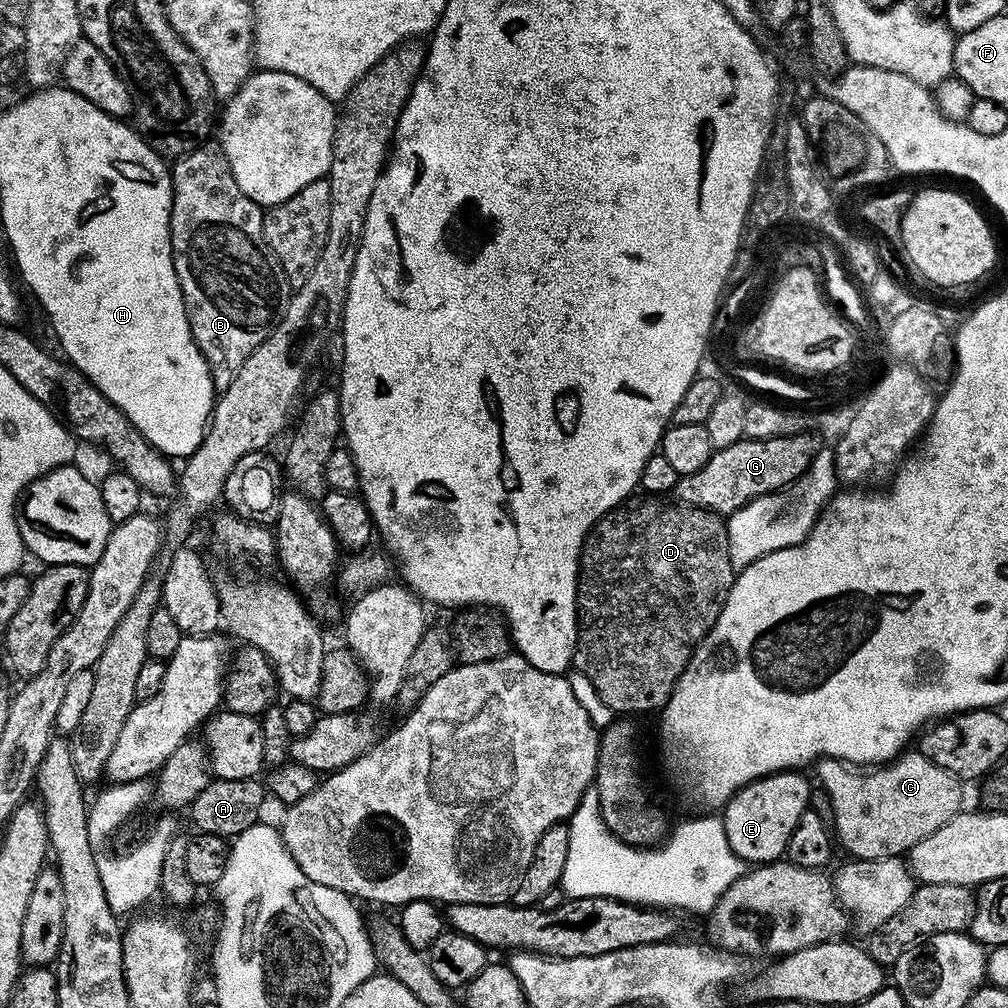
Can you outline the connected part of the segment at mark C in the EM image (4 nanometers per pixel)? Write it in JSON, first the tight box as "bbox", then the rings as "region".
{"bbox":[814,750,965,860],"region":[[[908,750],[896,757],[895,760],[883,766],[853,766],[842,760],[830,760],[821,758],[815,761],[814,769],[820,775],[820,780],[824,783],[824,792],[828,795],[828,800],[832,803],[832,816],[830,815],[831,823],[834,825],[834,836],[840,844],[849,853],[849,857],[858,860],[881,860],[882,858],[890,858],[891,856],[903,857],[911,852],[914,846],[918,846],[918,842],[922,842],[922,838],[930,838],[930,834],[934,834],[934,830],[939,830],[941,826],[946,826],[946,822],[950,822],[950,818],[954,818],[962,810],[960,804],[964,800],[965,785],[954,774],[950,774],[950,770],[942,770],[942,766],[938,766],[934,762],[930,762],[930,758],[926,758],[919,750]]]}

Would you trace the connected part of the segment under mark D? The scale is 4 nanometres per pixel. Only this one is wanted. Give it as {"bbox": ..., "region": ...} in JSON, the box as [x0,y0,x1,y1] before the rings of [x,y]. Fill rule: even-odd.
{"bbox":[571,498,734,714],"region":[[[644,498],[641,504],[633,508],[621,506],[606,513],[596,525],[588,531],[584,540],[584,548],[580,552],[580,572],[576,575],[576,648],[572,651],[571,667],[577,668],[588,679],[596,696],[609,708],[612,714],[632,714],[628,712],[656,712],[663,709],[670,698],[680,675],[686,670],[694,650],[704,640],[704,636],[718,622],[718,614],[722,614],[722,606],[732,589],[734,569],[730,562],[730,546],[728,545],[728,526],[725,517],[718,512],[705,508],[695,508],[693,504],[671,502],[664,498]]]}

